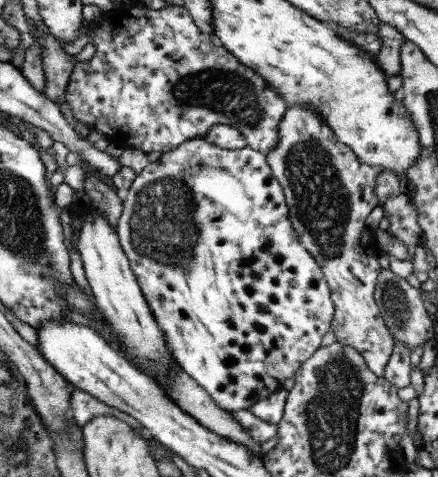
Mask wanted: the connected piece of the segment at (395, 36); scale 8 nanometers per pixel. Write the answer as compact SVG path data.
M379 22L379 30L376 32L376 35L378 41L380 41L376 60L380 65L383 75L386 78L398 76L400 72L399 48L406 39L396 29L383 22Z

